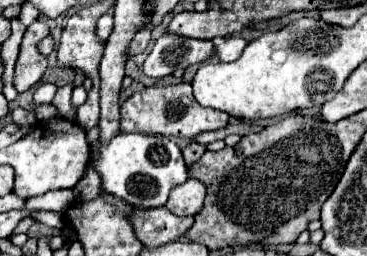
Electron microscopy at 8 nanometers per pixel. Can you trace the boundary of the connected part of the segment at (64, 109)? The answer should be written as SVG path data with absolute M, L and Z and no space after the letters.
M63 86L63 88L59 88L57 94L55 94L55 98L53 98L53 102L51 102L51 104L59 110L61 116L67 116L69 112L73 112L71 90L73 90L73 86Z

